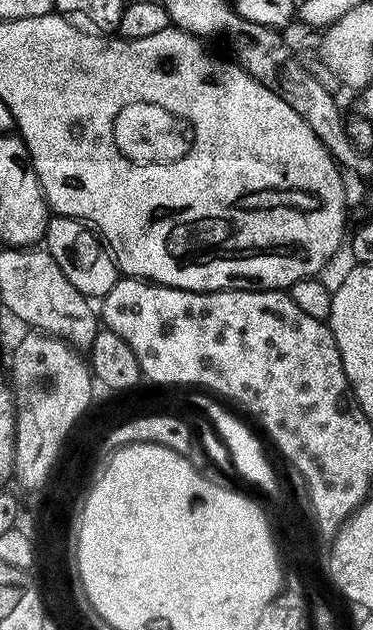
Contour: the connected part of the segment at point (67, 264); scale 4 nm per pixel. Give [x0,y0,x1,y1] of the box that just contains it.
[43,216,119,298]

